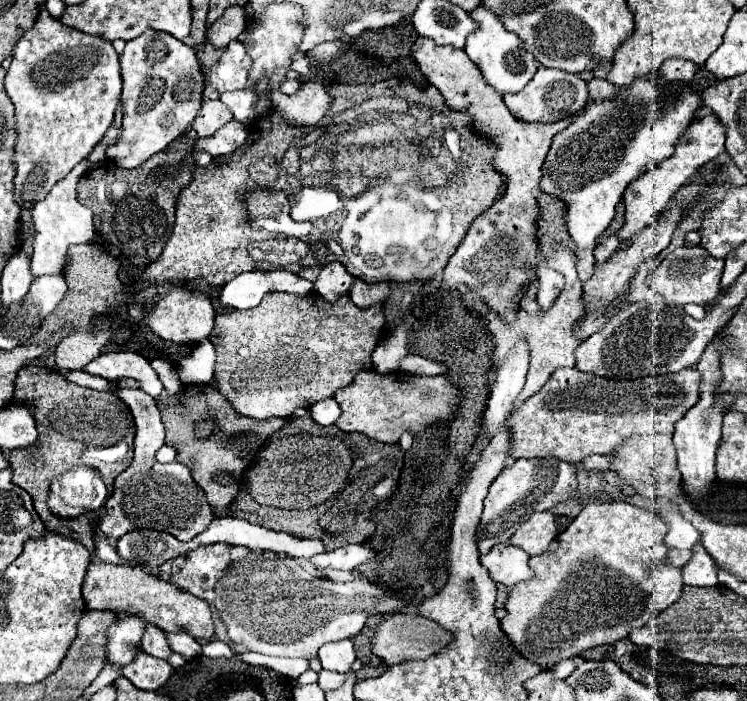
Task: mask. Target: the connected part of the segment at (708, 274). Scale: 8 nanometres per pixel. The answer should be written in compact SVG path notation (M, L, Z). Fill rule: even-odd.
M682 246L670 252L658 268L654 268L652 278L648 276L648 286L662 294L672 304L710 304L720 292L720 278L722 278L724 260L710 256L702 246Z

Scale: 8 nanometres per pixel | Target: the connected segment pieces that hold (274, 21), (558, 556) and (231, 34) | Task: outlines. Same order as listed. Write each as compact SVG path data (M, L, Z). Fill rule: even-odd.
M270 4L268 12L262 14L262 18L256 20L256 28L248 34L248 40L244 42L248 54L254 60L250 76L248 76L250 84L256 84L262 74L268 74L270 80L272 80L270 82L272 90L280 88L280 84L284 82L286 72L290 70L288 68L290 62L292 62L290 56L296 52L296 46L302 40L302 26L298 24L300 16L302 16L302 8L300 6L294 6L294 4Z
M626 502L586 504L574 522L552 540L546 552L530 558L534 578L516 584L510 590L504 604L506 616L500 620L502 632L524 658L540 668L550 668L560 660L578 658L584 650L626 638L632 628L642 628L652 616L660 614L680 598L684 586L680 570L664 564L668 554L668 546L664 544L666 532L666 520L650 510ZM650 572L658 572L658 586Z
M230 6L226 12L210 26L208 40L214 48L226 48L230 40L236 40L238 34L246 28L246 14L242 6Z

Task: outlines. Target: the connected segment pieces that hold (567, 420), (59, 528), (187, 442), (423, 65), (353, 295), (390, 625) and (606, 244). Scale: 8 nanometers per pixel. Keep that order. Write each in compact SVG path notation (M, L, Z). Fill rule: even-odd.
M560 368L538 394L506 420L512 430L510 456L556 456L564 462L582 462L590 454L612 454L630 436L672 434L674 424L698 402L700 382L702 376L696 368L626 382L584 374L578 368Z
M46 366L20 368L14 386L16 386L14 400L32 408L38 428L38 440L30 448L12 450L8 456L10 468L14 472L14 482L32 496L34 508L48 530L56 530L58 534L74 538L86 544L90 552L94 552L92 522L94 518L102 516L104 510L100 510L98 514L92 512L74 518L58 518L48 508L50 484L68 468L90 466L100 472L106 486L112 486L116 476L122 470L126 470L128 464L132 464L134 420L130 416L130 410L114 394L94 392L92 388L82 388L78 384L72 384L60 372L54 372L52 368ZM94 442L102 442L102 446L96 446Z
M190 384L182 386L178 394L168 394L166 390L156 396L156 406L162 414L162 424L166 428L166 444L176 448L176 462L190 468L196 484L206 492L208 504L214 508L216 516L226 516L230 500L238 494L238 480L244 478L244 470L250 460L242 460L238 452L250 452L250 448L262 448L266 436L280 430L286 420L254 420L238 416L230 402L226 402L214 386Z
M416 38L412 56L426 80L434 84L446 98L446 104L474 116L476 130L494 140L498 146L494 166L508 180L508 192L504 192L502 198L494 200L488 210L472 220L464 240L444 268L440 288L444 292L474 292L490 306L490 310L502 316L504 324L512 324L516 320L520 294L528 284L536 282L536 266L542 260L542 256L538 256L536 236L540 216L536 194L540 190L538 184L542 178L544 158L550 150L552 138L568 128L572 118L564 118L556 124L528 124L516 120L508 112L502 96L484 82L478 66L466 56L464 50L454 46L438 46L430 38Z
M354 280L352 290L350 290L350 300L358 308L370 308L374 304L384 302L390 296L390 286L388 282L378 282L378 284L366 284L362 280Z
M396 612L394 616L386 618L384 622L380 622L376 636L372 640L372 652L376 656L380 656L386 664L400 664L400 662L408 662L408 660L422 660L428 656L438 654L442 648L446 648L452 642L452 634L448 632L446 638L446 628L440 626L438 622L424 618L420 614L400 614Z
M612 234L604 242L600 242L598 248L594 248L594 260L596 260L596 264L606 262L616 252L616 246L618 246L618 236L616 234Z

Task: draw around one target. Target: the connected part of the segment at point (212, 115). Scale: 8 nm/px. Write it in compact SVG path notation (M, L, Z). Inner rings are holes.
M212 100L208 104L202 104L190 132L186 134L188 140L198 140L198 138L206 138L206 136L212 136L218 128L222 128L226 122L230 122L232 116L230 116L230 110L218 102L218 100Z

